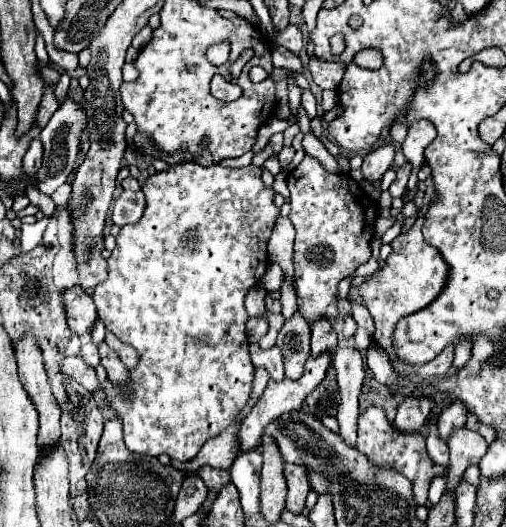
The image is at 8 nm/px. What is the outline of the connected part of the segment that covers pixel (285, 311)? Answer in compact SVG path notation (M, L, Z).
M283 279L280 291L281 296L279 300L282 304L281 314L285 317L285 319L289 319L298 310L297 295L286 279Z

